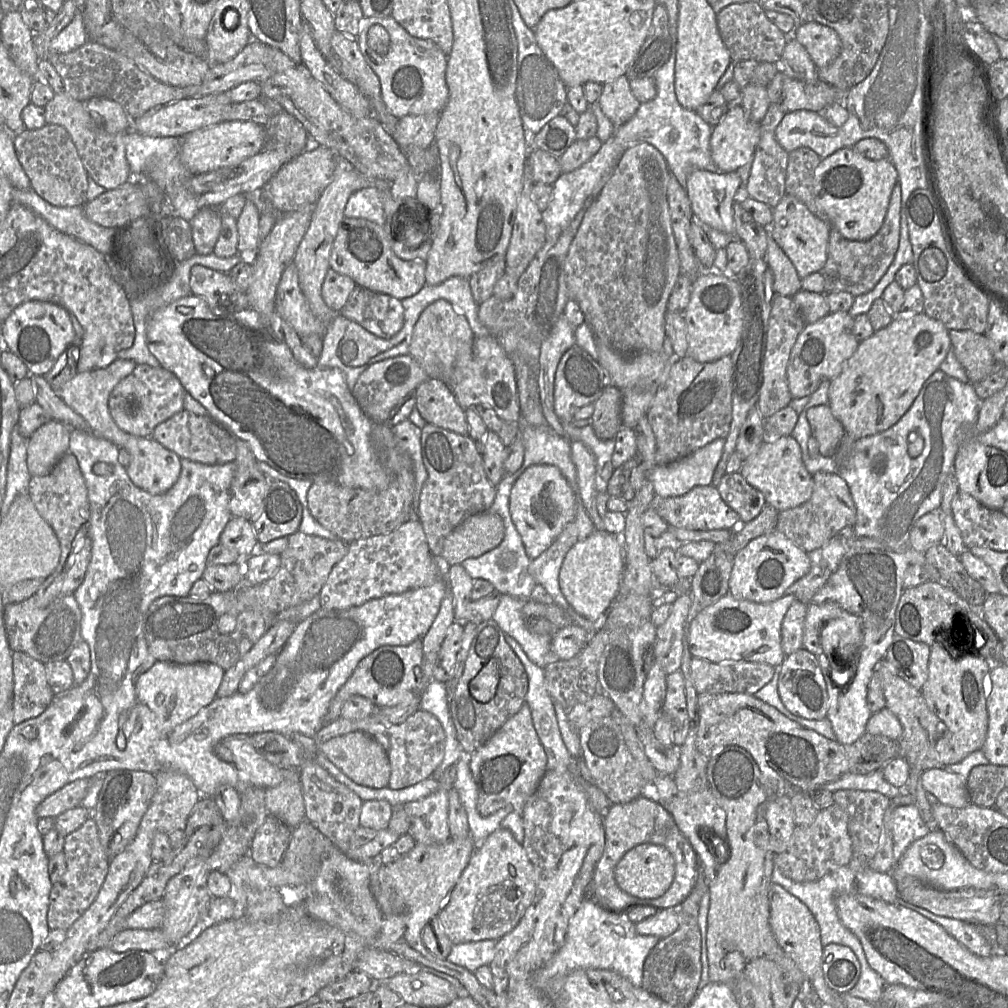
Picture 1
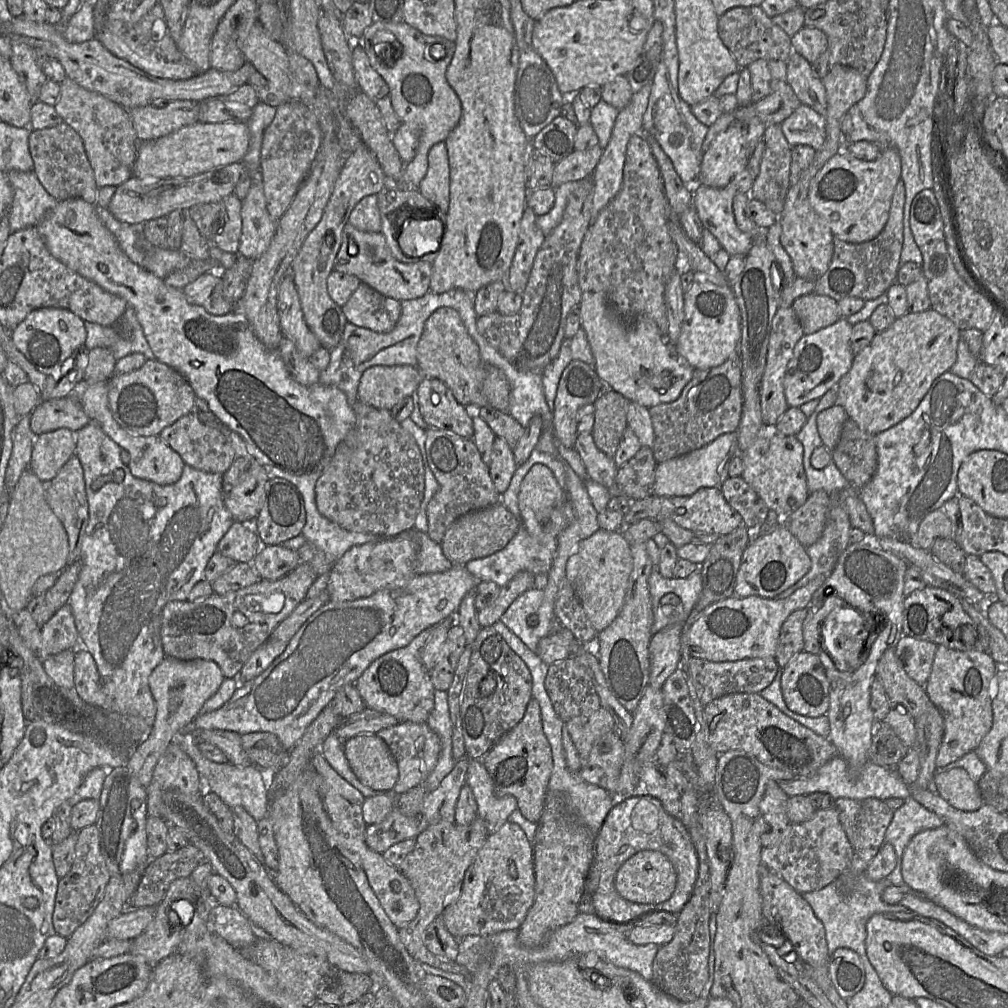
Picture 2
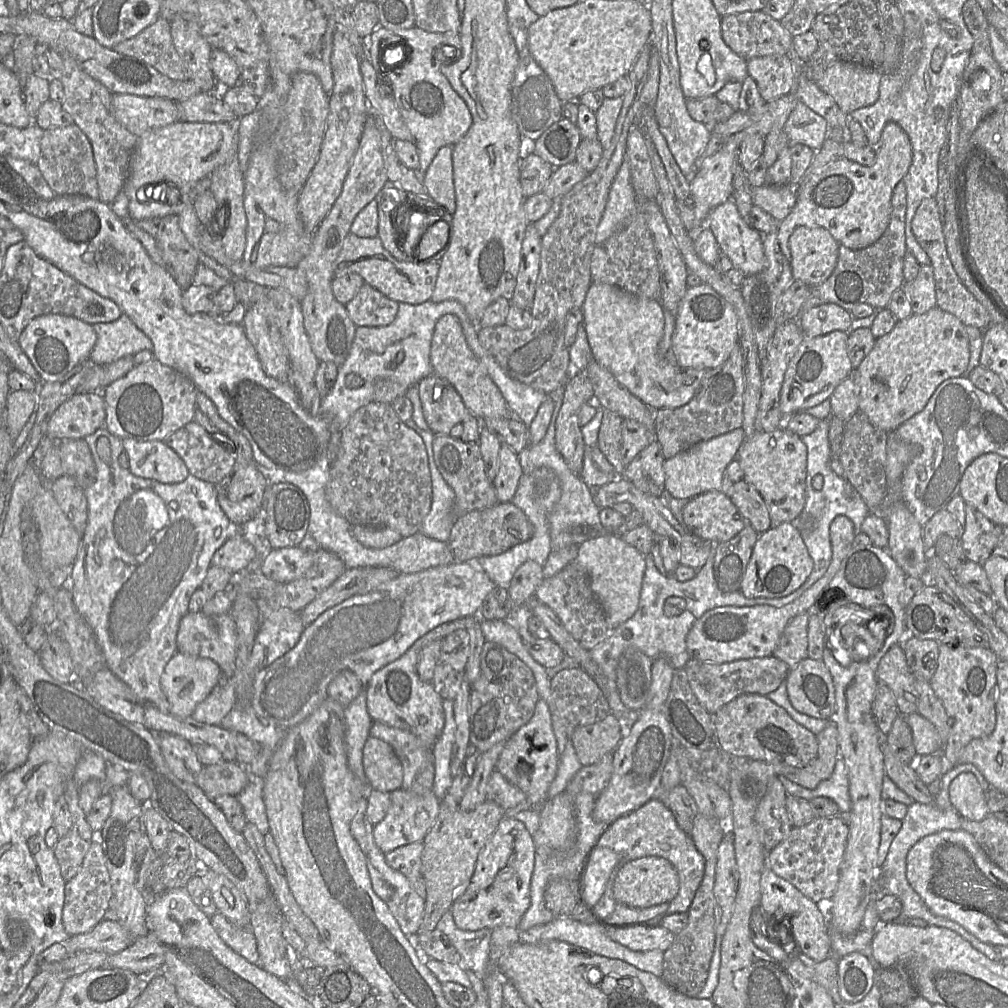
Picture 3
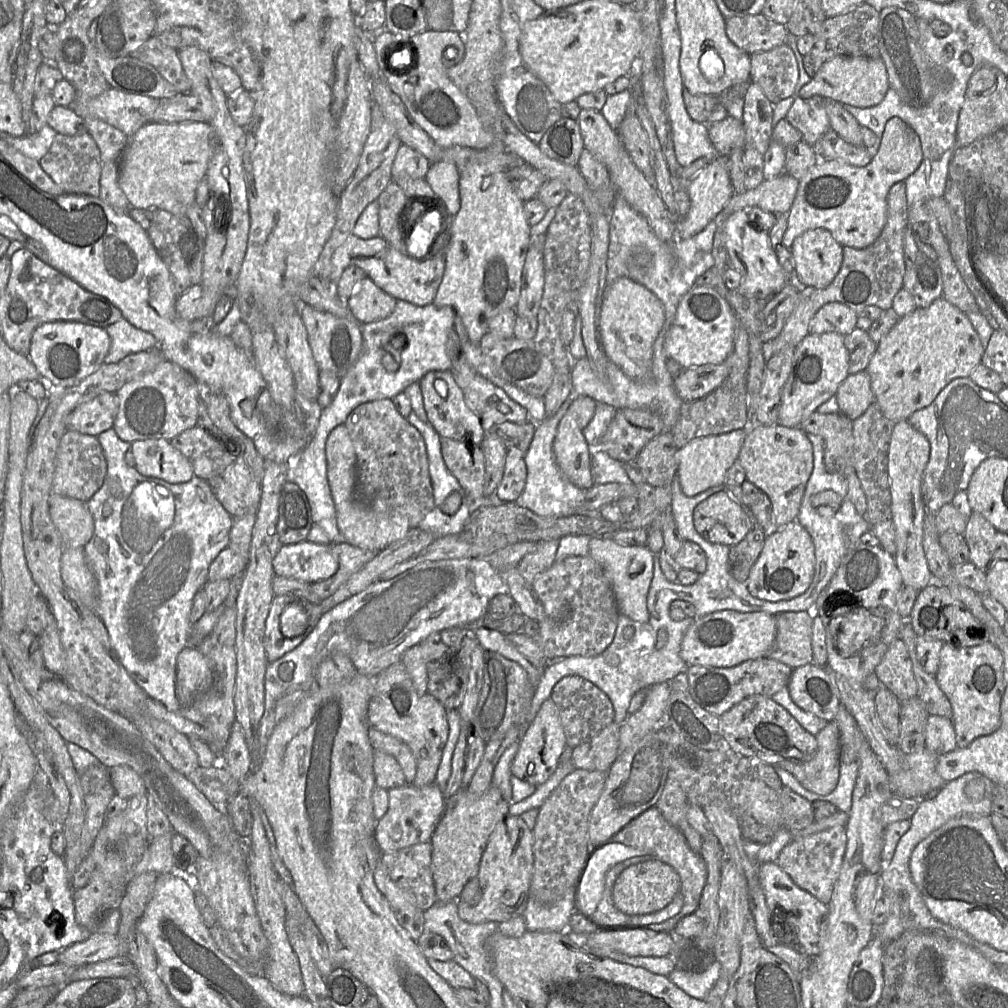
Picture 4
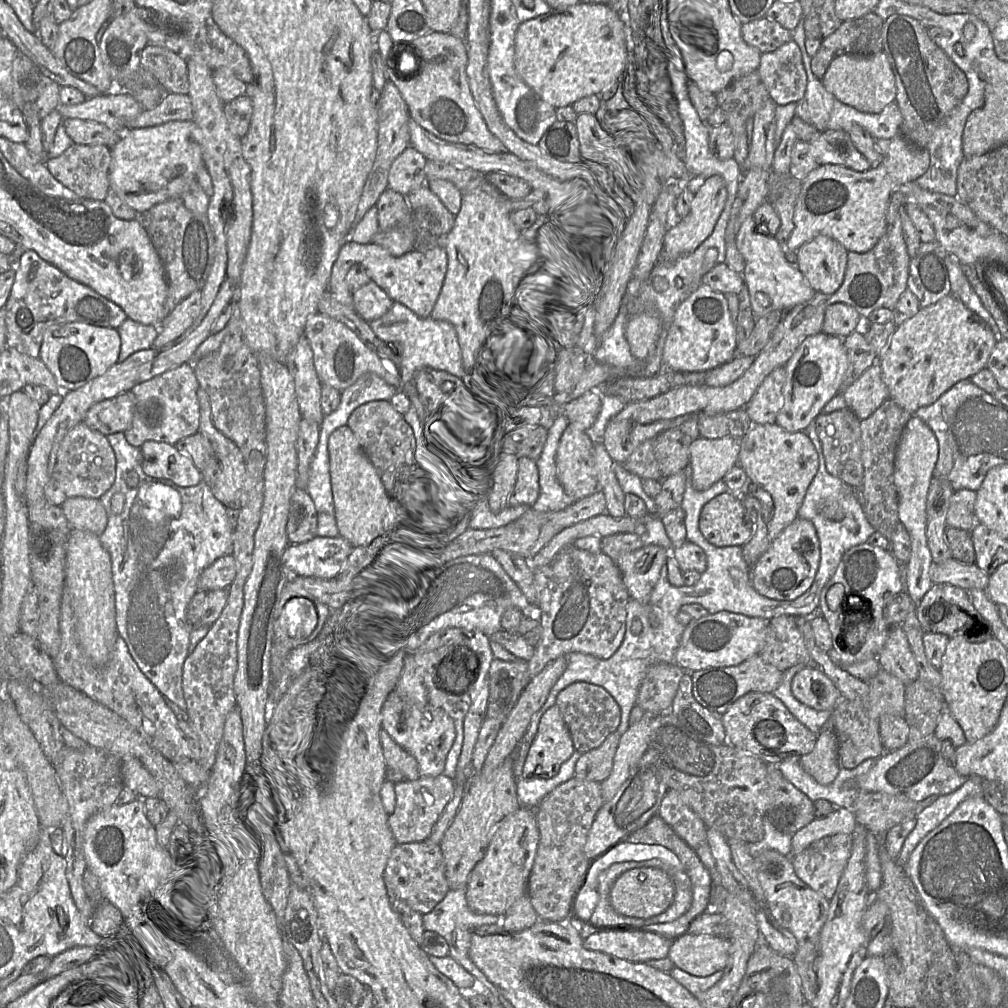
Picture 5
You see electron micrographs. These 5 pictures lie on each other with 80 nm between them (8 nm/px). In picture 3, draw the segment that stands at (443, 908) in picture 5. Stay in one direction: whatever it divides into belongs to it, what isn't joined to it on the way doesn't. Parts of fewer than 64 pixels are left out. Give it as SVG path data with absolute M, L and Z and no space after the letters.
M451 910L446 911L436 925L460 954L460 965L464 971L471 970L479 978L495 971L496 965L490 959L490 942L494 929L464 931L459 929Z

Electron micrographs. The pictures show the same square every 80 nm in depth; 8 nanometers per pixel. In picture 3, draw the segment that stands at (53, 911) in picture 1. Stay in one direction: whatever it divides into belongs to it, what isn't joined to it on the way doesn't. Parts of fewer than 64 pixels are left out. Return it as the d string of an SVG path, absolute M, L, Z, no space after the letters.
M95 831L79 871L65 885L65 902L62 913L65 931L70 937L91 931L103 920L106 920L112 897L113 889L101 847L100 832Z

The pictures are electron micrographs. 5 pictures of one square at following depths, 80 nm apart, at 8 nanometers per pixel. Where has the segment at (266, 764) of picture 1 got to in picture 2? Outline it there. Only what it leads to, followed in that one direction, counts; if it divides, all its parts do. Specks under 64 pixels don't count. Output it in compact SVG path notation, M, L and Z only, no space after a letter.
M199 730L195 733L198 744L210 743L221 749L228 758L228 763L237 767L248 767L253 764L250 762L243 749L241 735L226 730Z

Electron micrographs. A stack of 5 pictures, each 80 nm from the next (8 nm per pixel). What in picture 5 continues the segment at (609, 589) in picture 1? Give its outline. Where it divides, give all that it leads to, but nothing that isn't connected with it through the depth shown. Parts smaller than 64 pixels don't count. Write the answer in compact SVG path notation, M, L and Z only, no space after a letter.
M644 545L640 549L619 555L618 566L629 597L648 603L660 570L670 555L670 550L659 545Z

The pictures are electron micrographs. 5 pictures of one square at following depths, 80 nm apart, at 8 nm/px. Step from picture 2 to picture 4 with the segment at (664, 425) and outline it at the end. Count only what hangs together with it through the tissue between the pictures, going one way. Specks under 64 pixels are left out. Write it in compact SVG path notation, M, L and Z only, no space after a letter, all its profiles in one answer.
M738 320L733 349L724 363L730 368L730 373L719 387L702 399L682 404L679 418L670 430L678 449L683 448L696 438L729 433L739 429L748 431L746 382L749 367L749 344L748 333Z

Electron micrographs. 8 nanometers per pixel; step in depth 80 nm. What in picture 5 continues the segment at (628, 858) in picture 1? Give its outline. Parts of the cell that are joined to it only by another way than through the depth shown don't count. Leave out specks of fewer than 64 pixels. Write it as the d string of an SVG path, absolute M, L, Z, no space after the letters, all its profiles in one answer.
M642 867L623 873L610 891L610 903L621 915L635 918L650 918L664 912L671 904L675 893L672 879L658 867Z

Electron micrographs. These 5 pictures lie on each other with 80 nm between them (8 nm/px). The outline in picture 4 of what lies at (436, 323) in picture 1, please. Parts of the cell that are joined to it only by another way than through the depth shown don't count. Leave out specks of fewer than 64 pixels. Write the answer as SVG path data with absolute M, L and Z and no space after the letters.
M455 329L448 331L446 351L451 360L451 373L464 394L466 404L474 411L486 425L513 422L525 424L530 422L527 410L512 400L500 387L476 372L464 359L461 341Z

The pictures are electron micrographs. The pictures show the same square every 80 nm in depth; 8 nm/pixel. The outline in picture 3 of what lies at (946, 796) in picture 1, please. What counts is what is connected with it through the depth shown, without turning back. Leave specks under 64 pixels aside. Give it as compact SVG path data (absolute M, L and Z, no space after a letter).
M961 772L950 783L949 798L964 818L979 821L989 814L987 789L971 772Z

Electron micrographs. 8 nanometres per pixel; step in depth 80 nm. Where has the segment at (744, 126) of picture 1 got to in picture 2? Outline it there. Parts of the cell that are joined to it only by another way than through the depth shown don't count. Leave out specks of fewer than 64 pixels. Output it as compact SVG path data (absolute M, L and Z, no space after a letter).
M733 122L714 138L703 154L697 182L723 188L746 169L749 158L742 125Z

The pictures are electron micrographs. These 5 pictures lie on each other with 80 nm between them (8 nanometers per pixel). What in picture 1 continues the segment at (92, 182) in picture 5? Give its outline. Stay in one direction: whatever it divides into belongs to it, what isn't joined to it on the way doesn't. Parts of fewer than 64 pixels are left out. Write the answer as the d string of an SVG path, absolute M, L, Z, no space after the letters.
M57 124L39 129L23 129L14 135L17 158L27 174L31 188L44 200L58 207L83 205L87 201L89 175L68 131Z

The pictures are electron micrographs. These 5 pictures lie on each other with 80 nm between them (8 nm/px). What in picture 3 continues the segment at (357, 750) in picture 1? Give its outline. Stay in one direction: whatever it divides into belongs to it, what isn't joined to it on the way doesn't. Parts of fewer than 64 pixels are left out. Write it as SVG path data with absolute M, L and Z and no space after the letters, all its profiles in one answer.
M369 736L363 747L362 764L370 790L390 793L401 788L401 762L385 741Z

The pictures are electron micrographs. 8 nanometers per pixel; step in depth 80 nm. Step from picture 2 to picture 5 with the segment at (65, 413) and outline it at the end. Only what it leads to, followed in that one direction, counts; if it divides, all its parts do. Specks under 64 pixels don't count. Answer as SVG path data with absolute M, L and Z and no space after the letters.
M131 392L119 394L93 405L87 411L83 423L105 436L124 433L132 424L134 407L135 399Z

